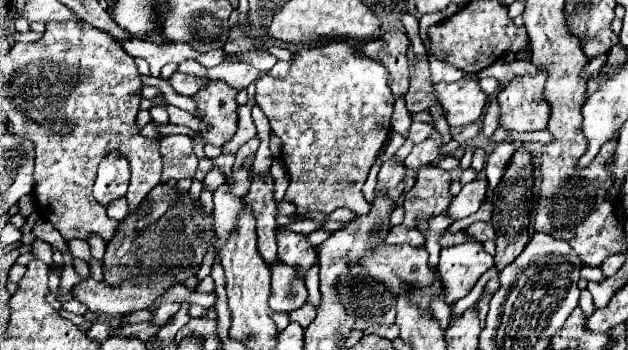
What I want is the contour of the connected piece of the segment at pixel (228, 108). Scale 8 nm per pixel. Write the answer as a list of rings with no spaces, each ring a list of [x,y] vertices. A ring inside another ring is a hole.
[[[209,81],[191,99],[195,101],[197,117],[207,125],[207,129],[195,131],[203,143],[223,145],[237,131],[237,91],[223,81]]]

